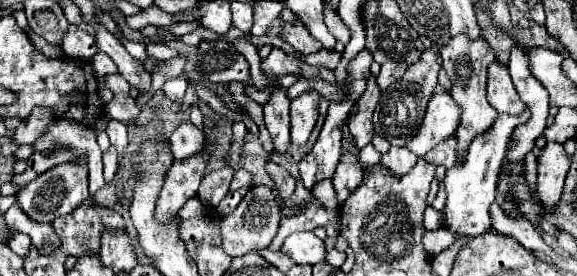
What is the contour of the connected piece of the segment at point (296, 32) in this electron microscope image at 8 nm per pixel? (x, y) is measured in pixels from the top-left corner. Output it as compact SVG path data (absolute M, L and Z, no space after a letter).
M285 23L283 29L281 29L281 39L285 39L287 43L291 43L301 53L317 53L323 47L323 45L319 45L319 41L315 41L307 33L307 29L301 23L297 23L295 27L289 25L289 23Z

